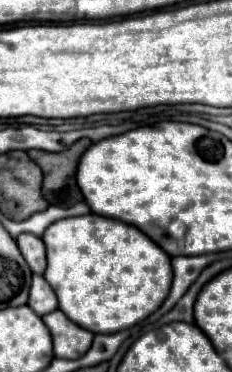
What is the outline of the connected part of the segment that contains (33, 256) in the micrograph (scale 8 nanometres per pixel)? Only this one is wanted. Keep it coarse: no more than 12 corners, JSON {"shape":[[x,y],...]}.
{"shape":[[21,234],[17,246],[33,274],[47,268],[45,244],[33,234]]}

